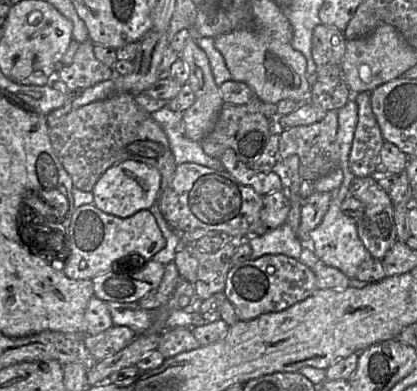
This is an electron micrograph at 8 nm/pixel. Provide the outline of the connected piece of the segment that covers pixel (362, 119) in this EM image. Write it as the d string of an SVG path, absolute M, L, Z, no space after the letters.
M363 91L352 95L358 105L358 122L349 154L349 168L356 177L375 173L385 142L372 111L370 93Z

